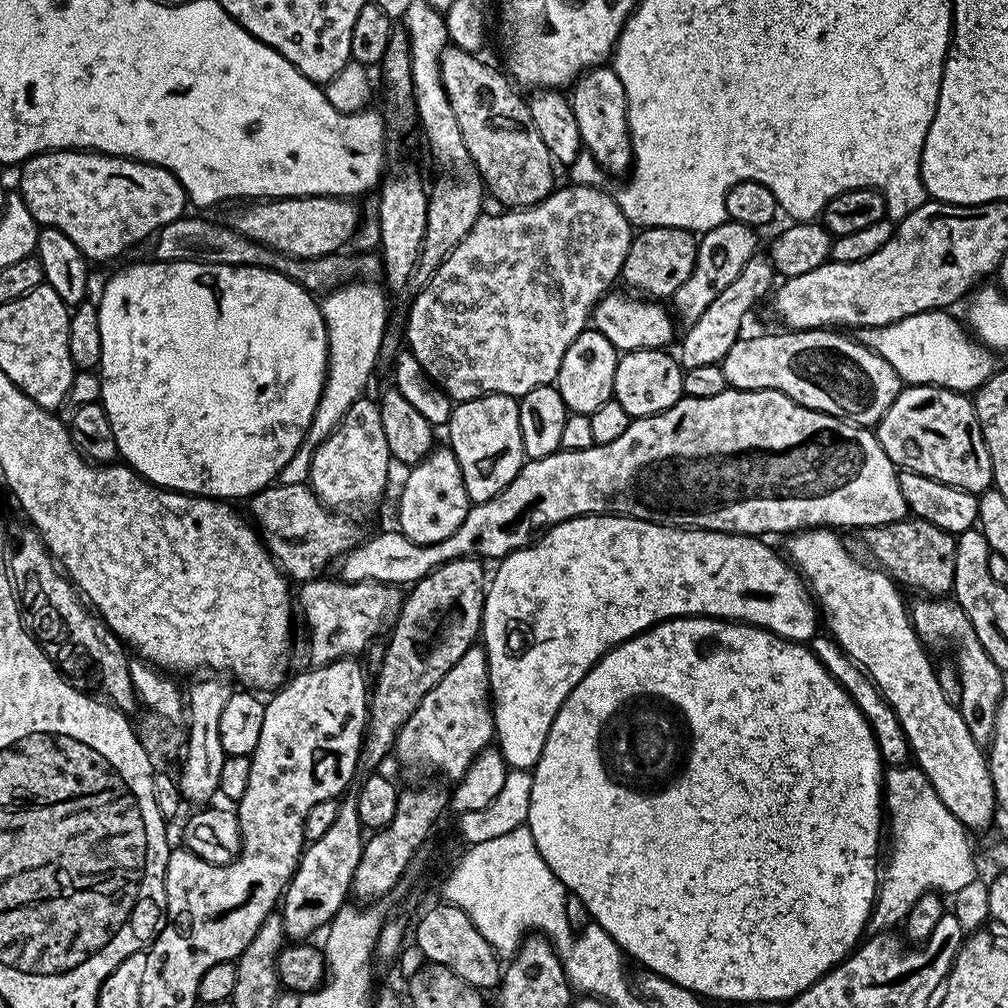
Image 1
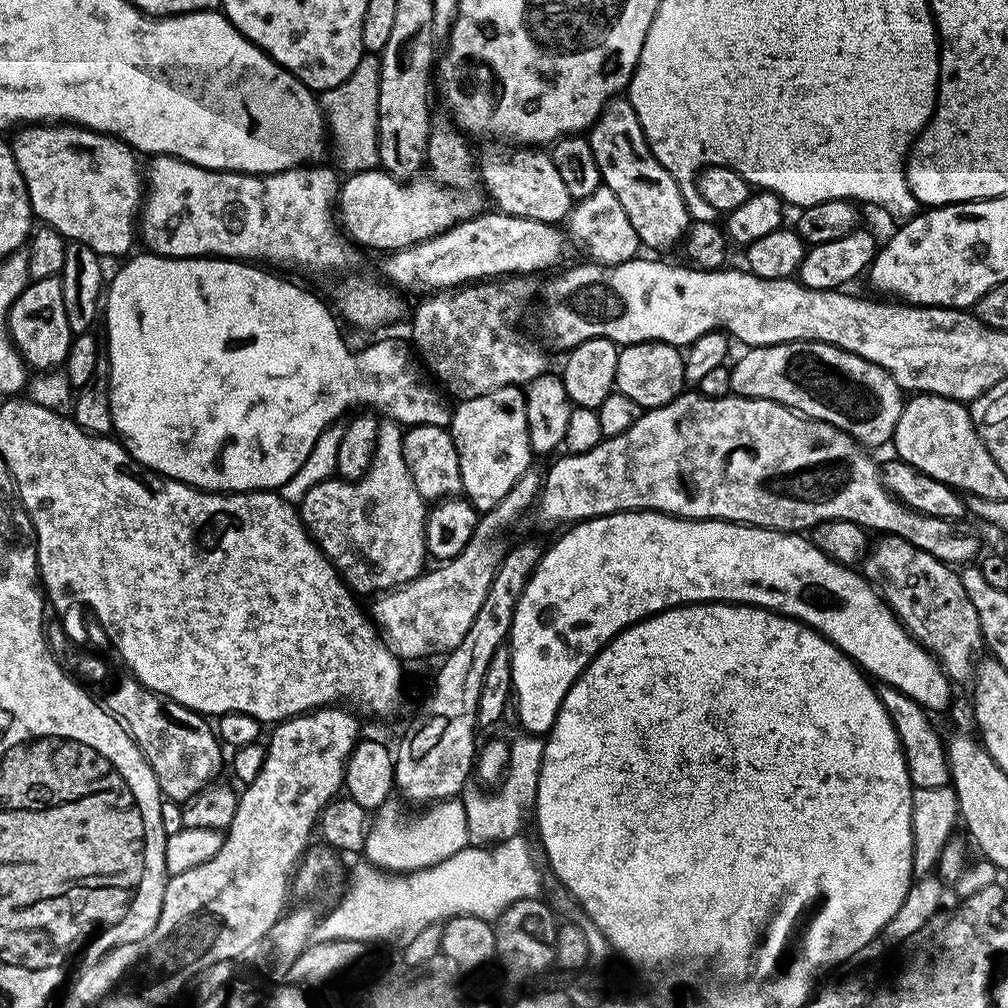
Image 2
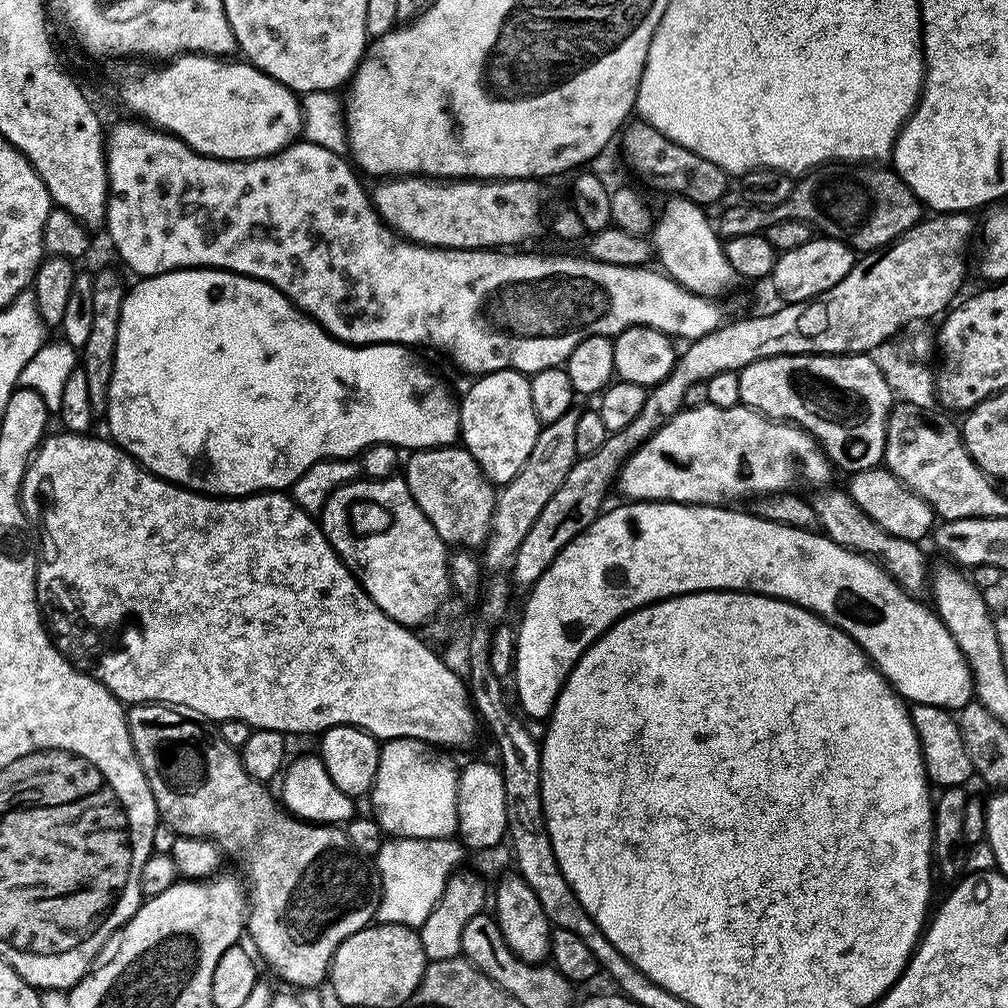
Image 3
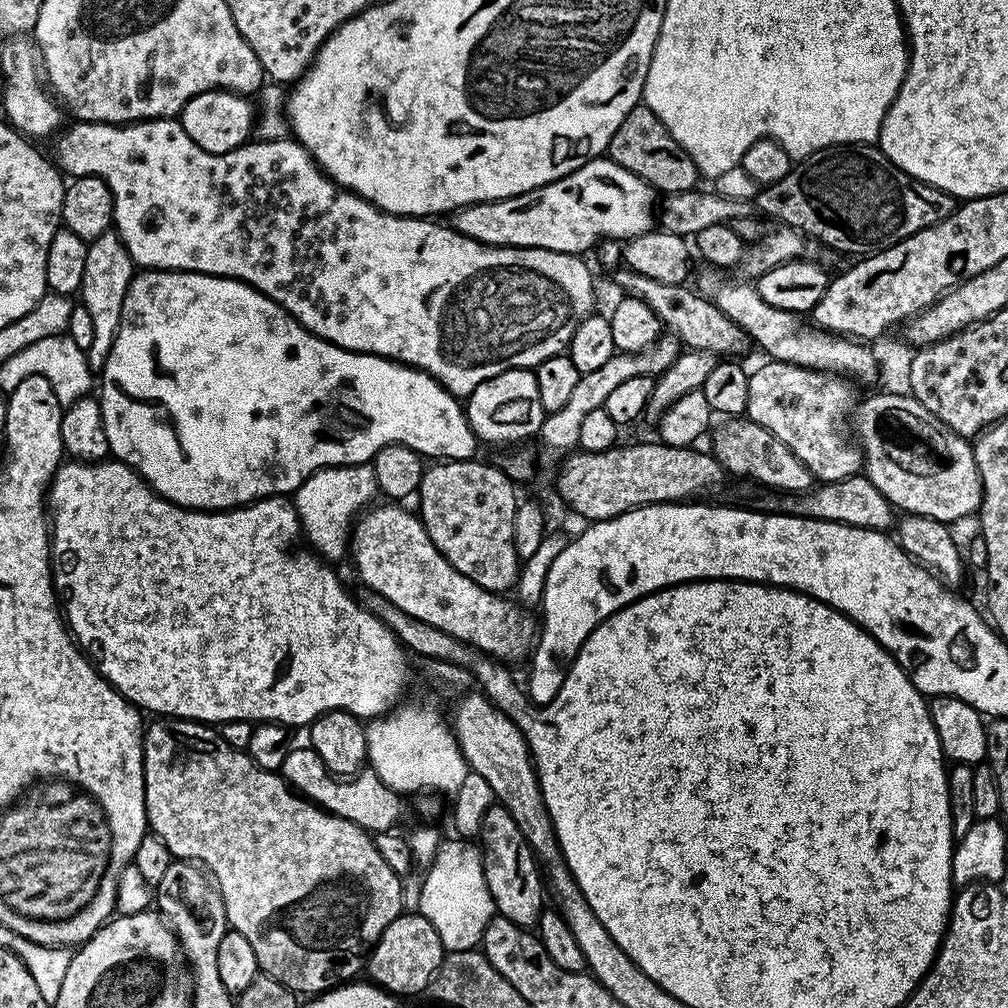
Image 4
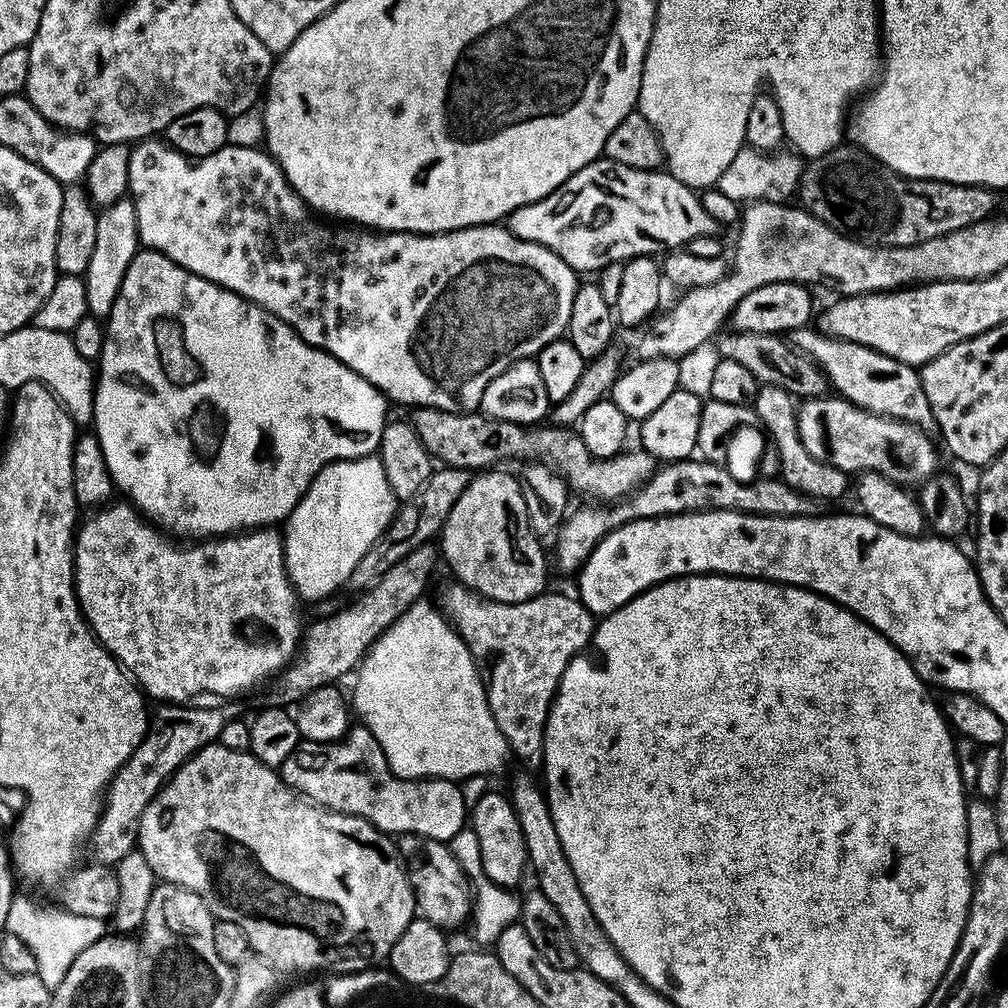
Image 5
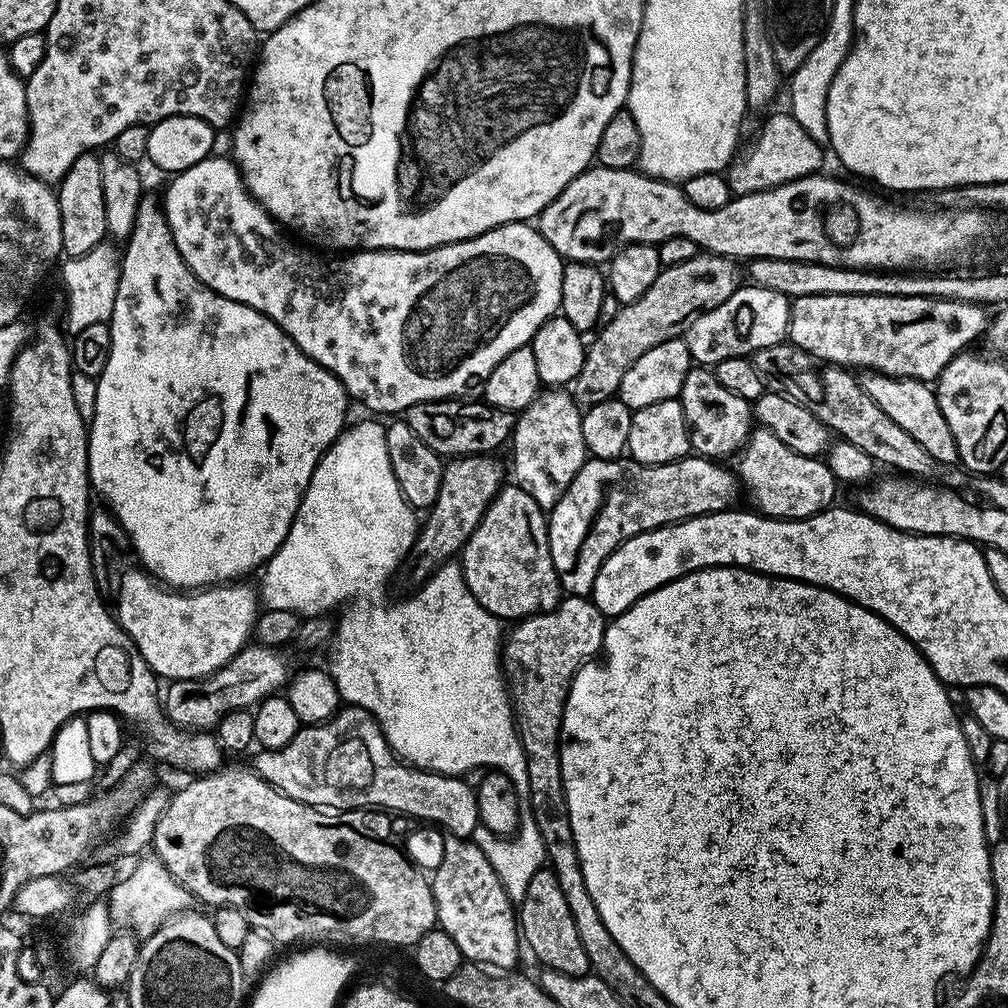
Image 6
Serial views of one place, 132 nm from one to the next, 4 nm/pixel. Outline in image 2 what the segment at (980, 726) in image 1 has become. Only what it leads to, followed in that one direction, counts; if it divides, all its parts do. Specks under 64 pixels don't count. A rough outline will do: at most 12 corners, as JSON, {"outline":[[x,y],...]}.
{"outline":[[897,536],[862,561],[949,681],[971,681],[982,626],[960,572]]}

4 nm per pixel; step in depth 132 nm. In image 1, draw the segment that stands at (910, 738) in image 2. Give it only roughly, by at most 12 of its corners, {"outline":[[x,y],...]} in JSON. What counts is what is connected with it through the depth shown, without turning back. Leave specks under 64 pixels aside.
{"outline":[[827,634],[815,656],[866,718],[885,765],[909,763],[908,739],[880,688]]}

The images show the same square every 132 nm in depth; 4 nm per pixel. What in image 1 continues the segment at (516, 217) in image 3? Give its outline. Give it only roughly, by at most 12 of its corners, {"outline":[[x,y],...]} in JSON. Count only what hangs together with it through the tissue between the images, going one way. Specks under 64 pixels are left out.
{"outline":[[339,196],[252,202],[230,221],[262,246],[313,260],[356,232]]}

